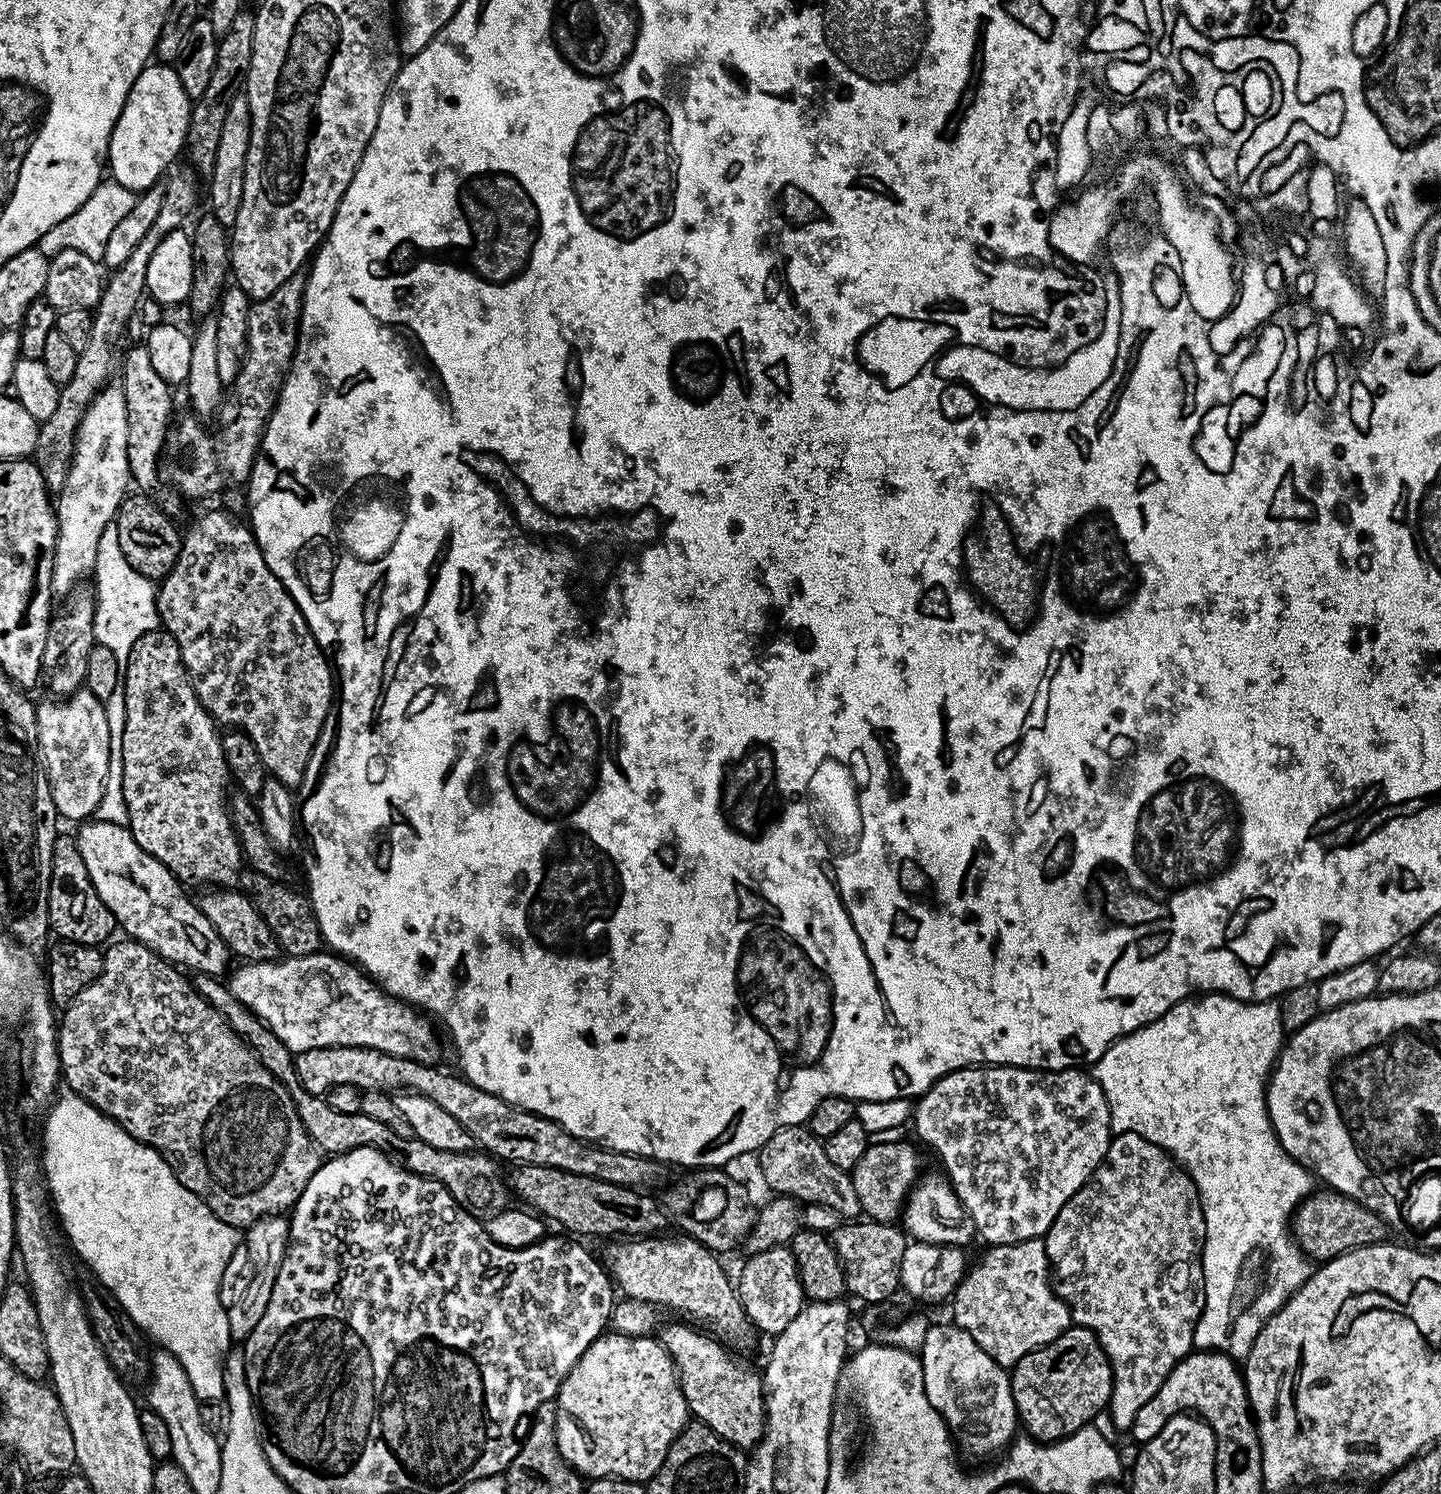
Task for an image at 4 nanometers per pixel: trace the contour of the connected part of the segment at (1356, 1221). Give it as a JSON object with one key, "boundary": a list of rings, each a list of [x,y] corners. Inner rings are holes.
{"boundary":[[[1316,1190],[1305,1196],[1296,1209],[1290,1231],[1304,1255],[1313,1262],[1327,1262],[1353,1248],[1365,1248],[1367,1244],[1378,1244],[1389,1235],[1390,1229],[1377,1212],[1371,1212],[1349,1196],[1331,1190]]]}

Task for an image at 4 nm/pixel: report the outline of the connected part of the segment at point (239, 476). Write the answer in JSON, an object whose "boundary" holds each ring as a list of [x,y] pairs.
{"boundary":[[[303,271],[295,272],[290,278],[286,278],[286,282],[282,282],[282,286],[278,286],[278,290],[274,290],[274,294],[255,301],[250,310],[246,358],[218,412],[220,445],[216,448],[216,460],[240,482],[247,481],[252,472],[256,454],[260,450],[260,440],[264,436],[264,427],[268,425],[268,419],[276,409],[280,388],[284,384],[284,377],[288,375],[292,356],[296,353],[304,287],[307,282],[307,275]]]}

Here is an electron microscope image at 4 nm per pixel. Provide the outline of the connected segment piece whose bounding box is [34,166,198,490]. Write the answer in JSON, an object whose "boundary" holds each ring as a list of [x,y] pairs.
{"boundary":[[[177,167],[167,177],[164,184],[162,210],[158,210],[158,218],[154,218],[154,226],[150,226],[150,230],[146,230],[146,238],[142,238],[142,242],[138,242],[138,246],[134,246],[134,254],[130,254],[130,258],[126,258],[126,262],[122,262],[122,266],[107,277],[102,298],[92,312],[94,331],[90,333],[90,342],[86,346],[86,350],[82,350],[77,355],[74,374],[70,374],[68,381],[62,385],[58,407],[54,410],[54,414],[50,414],[50,418],[39,425],[34,460],[39,464],[40,472],[43,474],[49,490],[59,490],[64,487],[72,465],[78,426],[82,422],[86,410],[92,404],[92,399],[113,379],[112,355],[116,352],[116,339],[127,326],[128,319],[137,311],[138,302],[145,299],[147,266],[150,258],[153,257],[154,250],[171,231],[183,229],[186,224],[184,219],[196,208],[198,176],[191,167],[183,167]]]}

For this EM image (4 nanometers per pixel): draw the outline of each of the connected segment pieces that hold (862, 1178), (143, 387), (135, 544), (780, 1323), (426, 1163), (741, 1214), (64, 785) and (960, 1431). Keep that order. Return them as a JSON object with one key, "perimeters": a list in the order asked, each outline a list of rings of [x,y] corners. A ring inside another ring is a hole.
{"perimeters":[[[[884,1138],[881,1144],[869,1143],[866,1154],[858,1158],[858,1166],[851,1170],[854,1191],[858,1194],[860,1211],[867,1219],[877,1220],[879,1224],[896,1224],[903,1217],[908,1195],[921,1179],[920,1152],[915,1143],[907,1144],[904,1140]]],[[[138,342],[124,356],[124,380],[126,398],[126,454],[128,455],[128,475],[140,490],[152,490],[160,476],[160,451],[169,443],[172,424],[172,392],[162,375],[154,370],[153,360],[144,342]]],[[[129,494],[124,497],[120,508],[116,511],[114,527],[118,546],[122,546],[122,554],[138,574],[146,579],[159,582],[178,562],[180,553],[180,542],[182,539],[181,529],[176,529],[173,517],[165,512],[159,503],[151,500],[148,494]]],[[[785,1246],[753,1252],[747,1258],[749,1260],[740,1272],[740,1280],[738,1276],[740,1301],[753,1329],[757,1333],[769,1332],[769,1337],[774,1338],[782,1330],[786,1330],[786,1326],[790,1326],[794,1318],[798,1318],[806,1303],[794,1254],[791,1247]]],[[[203,974],[197,975],[195,979],[194,987],[200,993],[201,998],[210,1002],[214,1010],[218,1010],[218,1014],[222,1014],[231,1028],[243,1038],[245,1044],[252,1047],[256,1057],[262,1062],[262,1066],[266,1066],[266,1070],[270,1070],[274,1078],[278,1078],[287,1086],[290,1098],[302,1118],[302,1126],[306,1126],[310,1138],[316,1143],[321,1153],[339,1154],[355,1148],[376,1148],[407,1172],[425,1176],[446,1186],[446,1190],[450,1190],[450,1194],[460,1203],[461,1208],[465,1208],[477,1218],[493,1216],[501,1212],[503,1208],[509,1207],[510,1184],[505,1177],[504,1180],[500,1177],[501,1165],[493,1157],[480,1150],[462,1153],[438,1150],[427,1142],[417,1140],[414,1135],[410,1138],[402,1138],[394,1134],[390,1126],[382,1122],[374,1122],[374,1118],[370,1118],[364,1112],[342,1114],[339,1110],[334,1110],[334,1106],[330,1106],[324,1096],[310,1094],[300,1085],[294,1053],[270,1030],[264,1020],[259,1020],[247,1006],[238,1002],[238,998],[234,998],[231,987],[223,979]]],[[[702,1168],[699,1170],[689,1171],[684,1174],[677,1184],[669,1183],[663,1189],[664,1200],[662,1199],[662,1207],[671,1223],[677,1224],[679,1231],[683,1235],[691,1236],[693,1240],[697,1240],[700,1244],[717,1254],[725,1254],[724,1252],[732,1252],[736,1247],[743,1245],[748,1239],[750,1230],[756,1224],[757,1205],[752,1205],[752,1196],[748,1193],[748,1188],[744,1184],[739,1184],[732,1176],[727,1176],[727,1171],[719,1168]]],[[[86,690],[76,692],[64,699],[48,698],[45,704],[42,702],[36,704],[36,725],[38,726],[38,742],[40,743],[39,757],[48,774],[48,785],[50,786],[50,794],[54,798],[54,806],[63,819],[65,816],[68,820],[76,820],[75,822],[87,821],[91,817],[88,815],[104,800],[104,783],[108,780],[108,771],[114,768],[114,728],[112,732],[111,726],[108,725],[108,712],[104,708],[107,708],[105,701],[94,698],[94,694],[90,694]]],[[[933,1323],[918,1350],[920,1365],[924,1371],[926,1398],[930,1406],[934,1406],[934,1410],[938,1410],[938,1414],[948,1423],[949,1429],[954,1433],[955,1443],[963,1451],[965,1448],[972,1456],[995,1457],[1001,1450],[1007,1449],[1018,1432],[1012,1381],[1006,1369],[994,1362],[994,1358],[990,1358],[990,1354],[986,1354],[986,1350],[982,1350],[982,1346],[978,1346],[978,1342],[970,1338],[970,1334],[966,1334],[966,1330],[956,1327],[955,1323],[947,1323]]]]}

